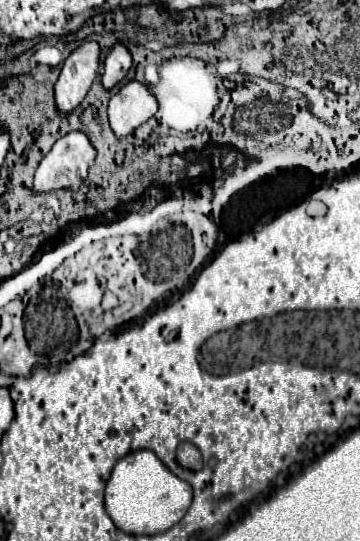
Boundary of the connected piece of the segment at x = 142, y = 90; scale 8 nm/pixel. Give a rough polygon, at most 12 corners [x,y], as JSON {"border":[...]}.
{"border":[[131,80],[109,102],[117,136],[157,112],[145,82]]}

